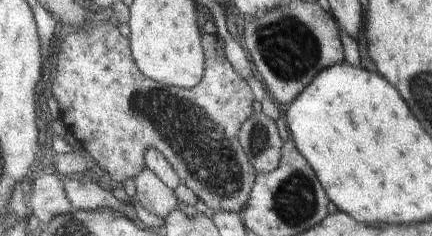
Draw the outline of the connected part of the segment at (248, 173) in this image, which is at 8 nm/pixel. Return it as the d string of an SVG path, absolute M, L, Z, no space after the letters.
M101 16L85 29L73 30L64 37L57 57L55 95L62 121L69 133L107 171L113 181L136 180L147 169L145 155L149 149L157 149L173 166L181 184L190 187L206 207L214 211L238 213L247 207L251 190L255 185L256 171L251 165L240 142L243 123L254 114L255 97L246 79L239 77L225 53L225 40L220 34L204 33L202 37L206 55L206 73L202 82L194 88L163 85L143 75L134 59L130 39L123 37L117 26Z

